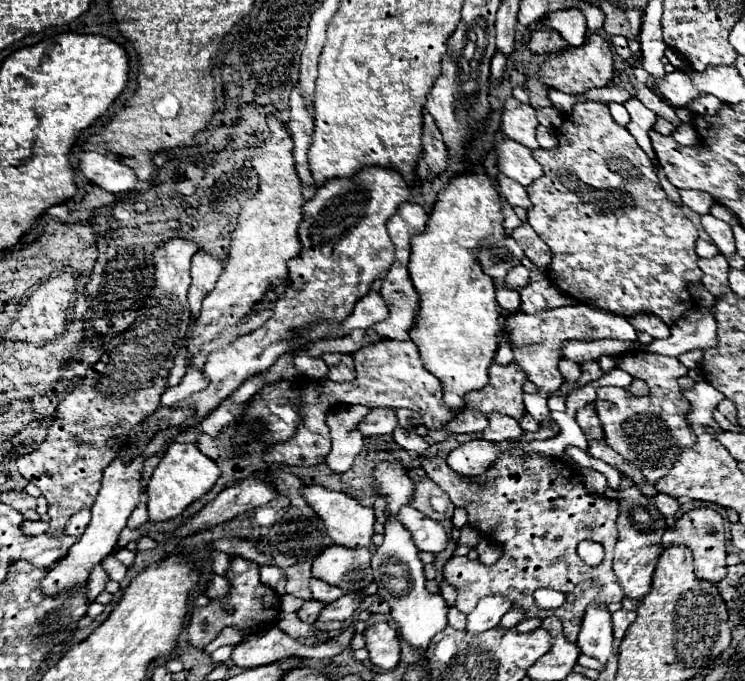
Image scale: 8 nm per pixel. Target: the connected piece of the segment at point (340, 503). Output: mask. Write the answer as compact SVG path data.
M304 485L304 501L314 509L314 513L324 521L324 527L336 545L344 547L370 547L374 535L374 513L368 507L362 507L358 501L350 499L342 491L332 491L322 485Z

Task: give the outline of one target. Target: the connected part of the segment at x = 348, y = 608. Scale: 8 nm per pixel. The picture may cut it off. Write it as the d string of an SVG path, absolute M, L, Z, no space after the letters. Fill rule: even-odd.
M346 593L342 595L338 601L334 601L332 605L326 605L326 609L320 613L318 621L344 621L350 615L354 615L358 611L362 603L362 595L360 593Z

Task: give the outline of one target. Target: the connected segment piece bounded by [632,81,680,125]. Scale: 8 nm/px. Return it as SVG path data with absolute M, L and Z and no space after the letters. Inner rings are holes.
M632 81L632 85L634 85L634 91L636 91L636 97L648 107L648 109L652 109L658 117L664 117L664 119L668 119L670 123L676 123L676 125L680 125L680 119L676 117L676 111L674 111L674 107L670 107L668 103L664 103L660 97L656 97L644 83L640 83L640 81Z

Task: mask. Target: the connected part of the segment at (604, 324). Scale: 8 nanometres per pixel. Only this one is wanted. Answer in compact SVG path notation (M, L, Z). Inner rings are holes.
M572 305L572 307L558 307L558 309L550 309L548 313L540 313L540 317L536 315L528 315L528 313L510 313L504 317L504 323L502 323L502 333L500 337L504 341L508 341L514 349L514 363L518 363L520 367L524 367L524 373L528 373L528 381L532 381L538 389L540 389L540 397L538 395L526 395L524 397L524 407L526 411L536 419L540 421L542 417L550 415L550 409L546 405L549 395L554 393L560 388L560 385L564 383L564 377L562 373L558 371L558 359L562 357L560 349L562 349L562 343L564 341L598 341L598 339L620 339L620 341L636 341L636 329L620 315L614 315L614 313L608 313L608 311L602 311L602 309L596 309L596 307L590 307L590 305Z

